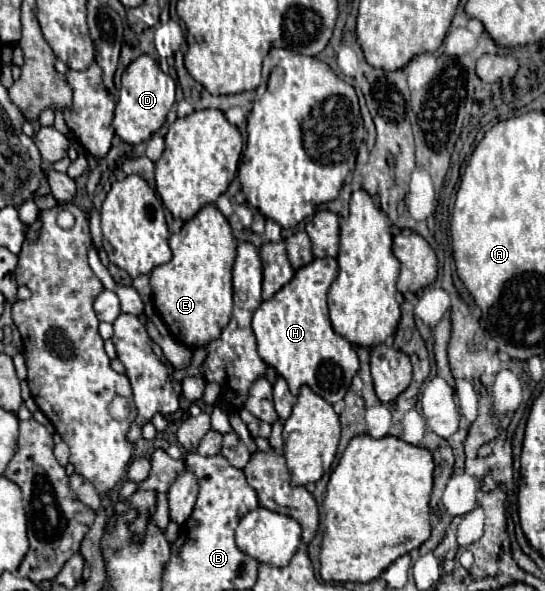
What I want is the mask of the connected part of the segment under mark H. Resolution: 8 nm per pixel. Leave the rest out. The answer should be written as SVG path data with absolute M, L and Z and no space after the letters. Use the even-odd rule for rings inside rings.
M313 259L309 265L297 269L295 277L277 291L277 295L263 301L253 315L253 331L261 359L289 383L293 395L299 393L301 385L309 385L329 403L337 403L345 397L359 371L355 347L337 335L329 321L327 291L337 273L337 259Z

